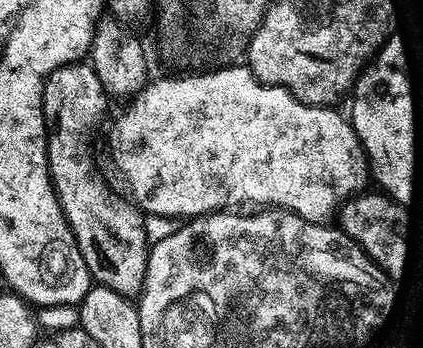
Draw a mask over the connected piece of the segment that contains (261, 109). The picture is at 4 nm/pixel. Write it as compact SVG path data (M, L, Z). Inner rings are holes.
M243 64L232 65L229 69L216 69L213 73L204 73L201 77L184 77L188 75L176 75L180 77L164 77L161 81L149 80L148 84L131 98L130 103L124 109L124 114L116 121L112 129L112 157L124 176L126 185L136 185L132 193L140 193L140 198L135 201L145 214L161 213L164 217L180 217L183 213L199 214L201 211L211 210L220 201L220 189L229 189L240 197L246 197L250 201L260 202L266 207L279 207L289 209L291 213L297 213L302 219L317 223L327 222L328 217L328 185L332 189L340 189L352 177L352 153L344 142L342 134L336 130L336 113L332 107L307 105L302 103L294 95L290 95L285 89L277 85L263 85L256 80L251 69Z

